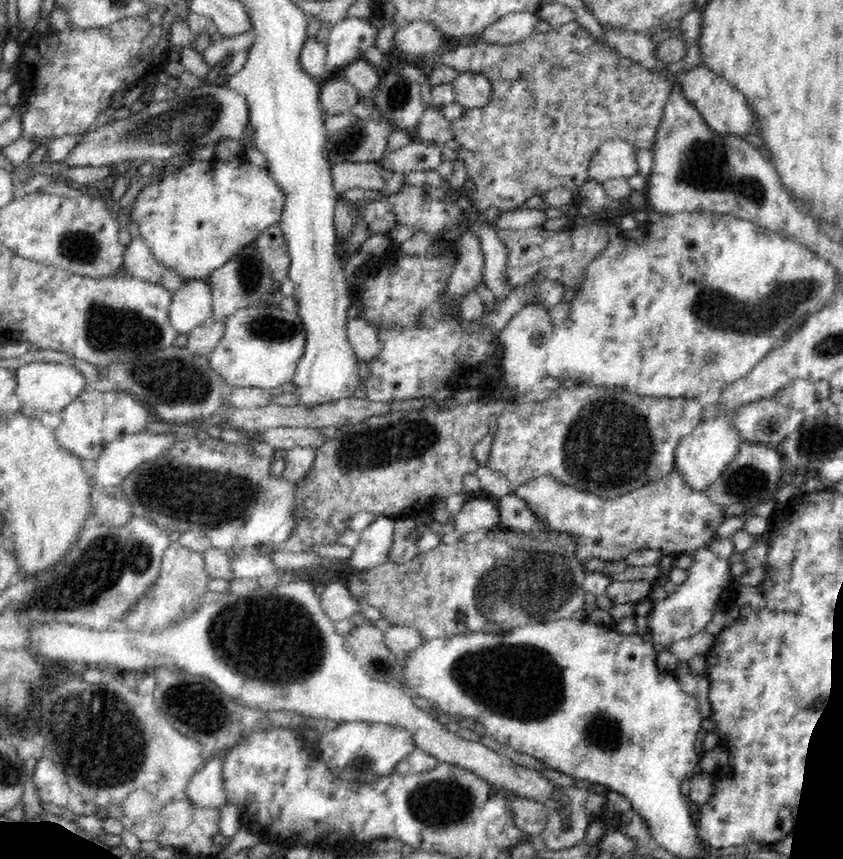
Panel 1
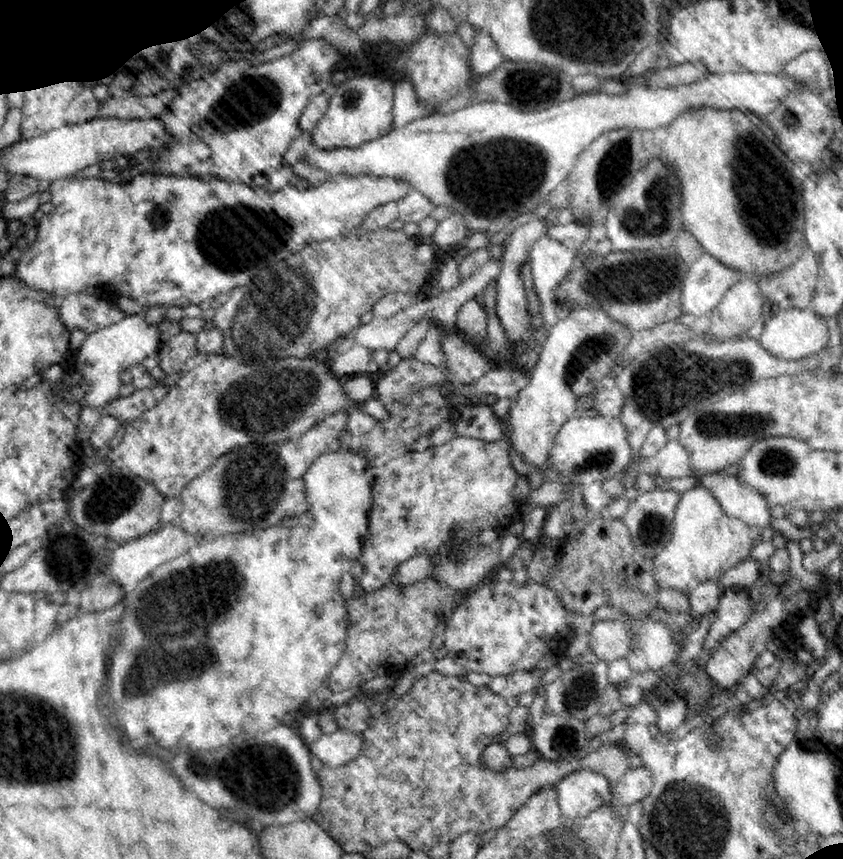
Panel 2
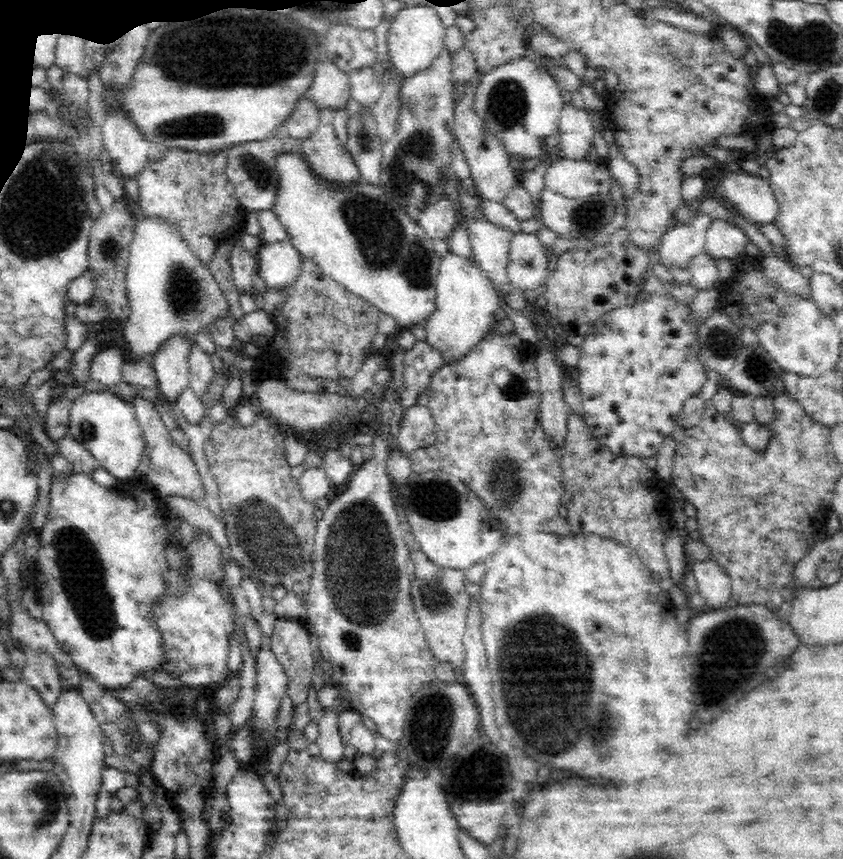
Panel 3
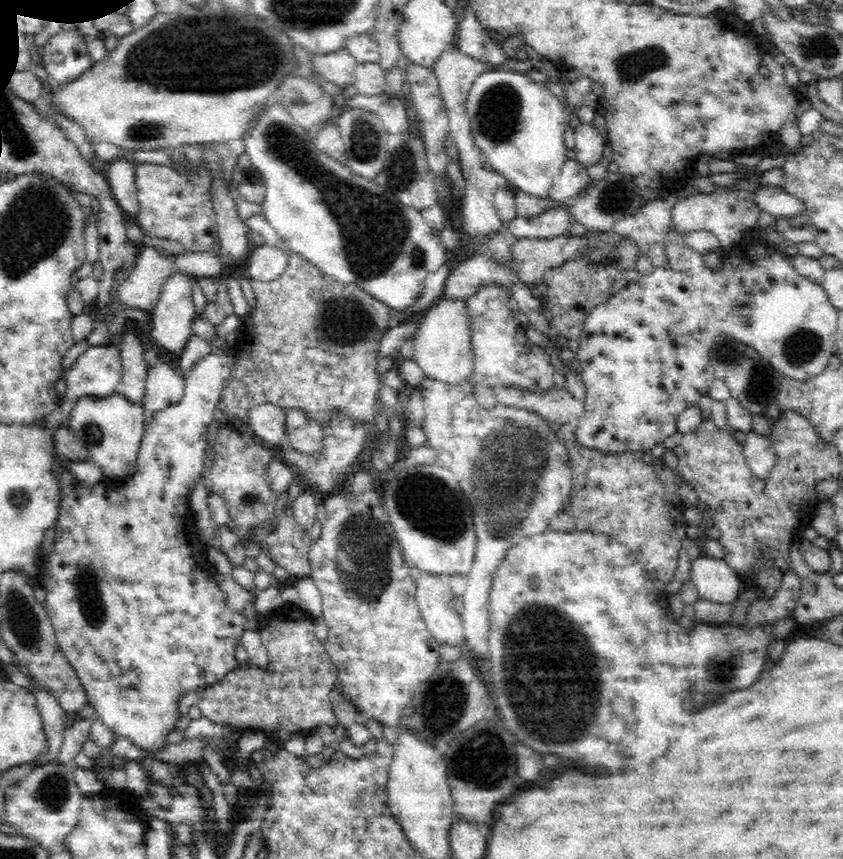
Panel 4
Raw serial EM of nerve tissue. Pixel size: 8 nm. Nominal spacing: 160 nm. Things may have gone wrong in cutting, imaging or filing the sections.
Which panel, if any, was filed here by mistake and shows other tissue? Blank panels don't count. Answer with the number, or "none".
none

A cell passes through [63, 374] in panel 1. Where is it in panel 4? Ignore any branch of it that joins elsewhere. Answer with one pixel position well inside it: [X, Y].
[427, 24]

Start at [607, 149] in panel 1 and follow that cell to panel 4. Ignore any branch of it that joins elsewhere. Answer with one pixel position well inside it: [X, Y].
[715, 580]

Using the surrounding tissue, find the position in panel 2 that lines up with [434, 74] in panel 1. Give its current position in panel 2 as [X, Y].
[542, 764]

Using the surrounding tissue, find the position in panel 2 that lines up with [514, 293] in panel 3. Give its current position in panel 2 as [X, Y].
[574, 492]

